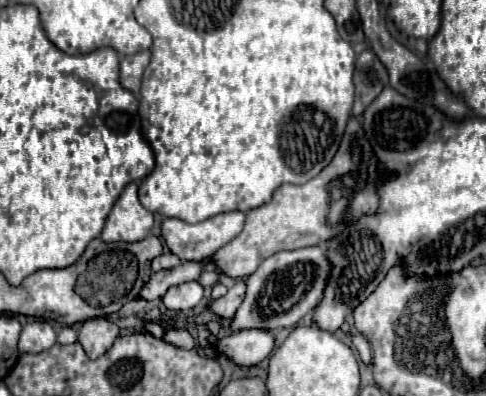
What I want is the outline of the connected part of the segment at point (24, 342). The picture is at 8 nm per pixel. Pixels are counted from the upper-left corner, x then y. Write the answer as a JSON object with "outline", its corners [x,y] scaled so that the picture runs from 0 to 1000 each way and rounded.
{"outline":[[[93,808],[64,813],[47,828],[39,854],[39,889],[88,889],[117,864],[109,823]]]}

